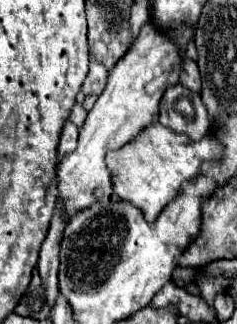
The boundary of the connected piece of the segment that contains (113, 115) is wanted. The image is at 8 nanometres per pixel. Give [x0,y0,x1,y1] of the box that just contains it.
[56,23,182,219]

